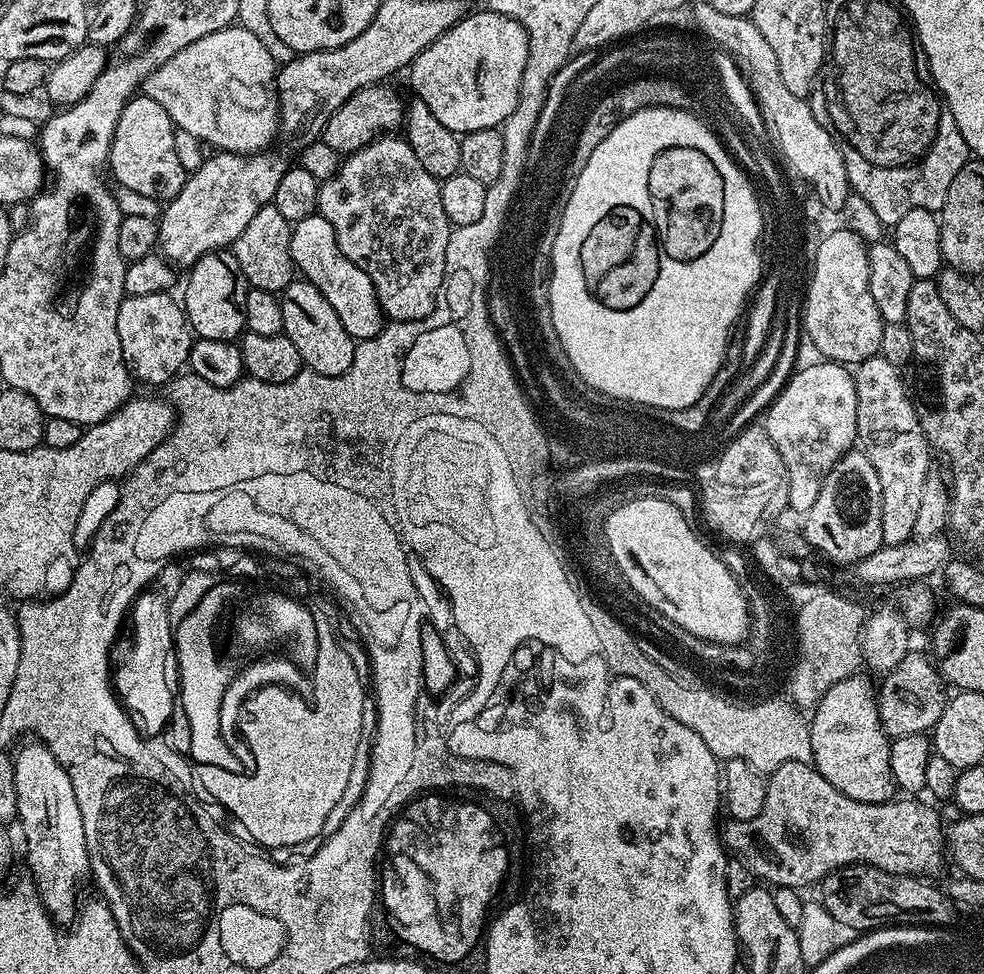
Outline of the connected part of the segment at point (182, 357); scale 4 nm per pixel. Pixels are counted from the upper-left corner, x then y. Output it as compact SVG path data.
M167 292L158 294L138 294L125 296L118 310L118 338L122 342L122 354L128 363L128 370L137 381L144 384L167 385L187 365L188 355L192 349L194 333L188 326L188 317L179 299Z

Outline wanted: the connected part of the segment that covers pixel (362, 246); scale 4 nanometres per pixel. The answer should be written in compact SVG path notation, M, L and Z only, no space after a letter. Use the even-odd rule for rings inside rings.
M382 134L365 147L345 155L339 168L323 181L318 194L319 215L334 226L336 245L358 266L370 274L378 302L385 317L392 322L421 320L436 311L436 301L442 295L444 271L446 270L446 246L450 242L453 225L442 210L441 181L432 177L418 163L405 137Z

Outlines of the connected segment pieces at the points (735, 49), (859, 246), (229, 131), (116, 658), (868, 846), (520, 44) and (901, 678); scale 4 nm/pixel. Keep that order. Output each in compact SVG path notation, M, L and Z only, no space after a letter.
M700 2L696 8L696 24L709 36L713 45L719 46L735 60L740 71L744 73L752 88L764 120L763 131L776 143L784 160L816 191L815 199L825 208L840 208L844 199L850 196L850 185L846 166L834 138L824 129L822 122L814 118L811 103L805 97L793 94L782 82L782 74L778 70L778 58L770 42L762 35L762 30L754 26L748 16L738 14L722 14L722 10L714 10L706 2Z
M848 228L821 235L817 256L810 260L812 281L808 301L802 306L802 328L825 361L857 366L880 351L885 322L870 295L868 244Z
M229 26L220 31L215 31L214 34L204 35L196 42L186 46L185 50L180 50L174 57L168 59L156 71L152 71L150 75L141 84L143 95L154 99L168 114L177 128L186 130L187 133L194 134L201 143L214 146L213 149L226 152L242 153L244 155L252 155L255 152L265 151L269 149L276 132L279 133L279 104L277 102L277 82L276 73L278 65L266 50L265 44L256 34L251 34L250 31L239 26Z
M167 566L163 567L159 575L139 593L128 615L131 637L118 638L111 655L114 690L145 737L163 733L176 703L176 690L174 684L172 688L168 676L168 660L171 661L174 652L174 632L166 603L170 602L171 594L178 586L178 578L174 578L176 570L174 574L170 572L172 570Z
M782 762L767 781L762 814L753 820L729 819L728 825L722 828L725 849L735 859L747 863L753 877L760 879L761 876L765 885L804 890L807 884L819 885L825 876L847 864L873 864L894 874L928 878L946 862L945 825L940 825L940 816L930 805L916 801L919 799L896 798L887 804L858 802L846 798L842 790L834 790L817 768L806 762Z
M491 10L465 15L446 34L442 34L422 54L413 58L406 75L412 83L415 99L430 106L430 114L442 122L451 132L463 134L474 130L499 128L514 110L520 93L522 74L528 57L528 32L514 18Z
M916 650L909 651L908 655L902 658L902 662L898 662L898 666L894 666L891 672L881 679L884 681L878 684L876 709L880 715L880 727L890 738L919 732L931 733L938 718L942 718L946 703L946 681L935 663L925 656Z

